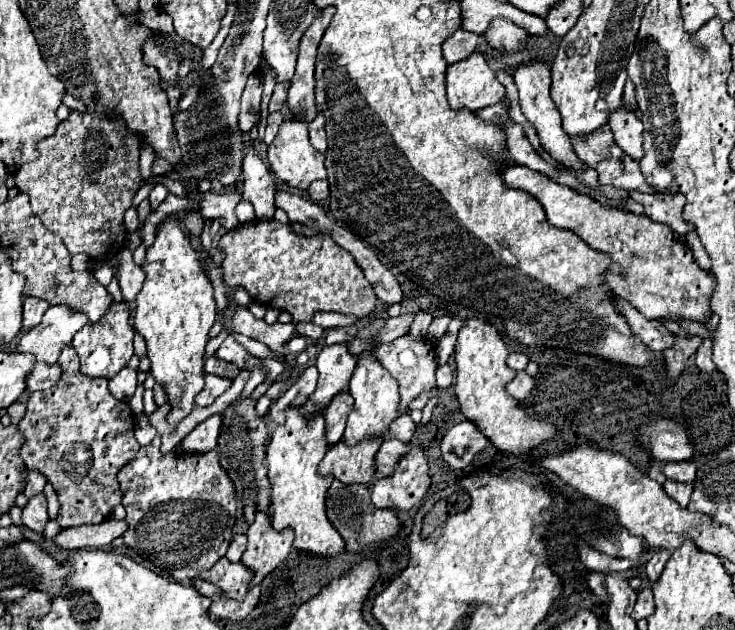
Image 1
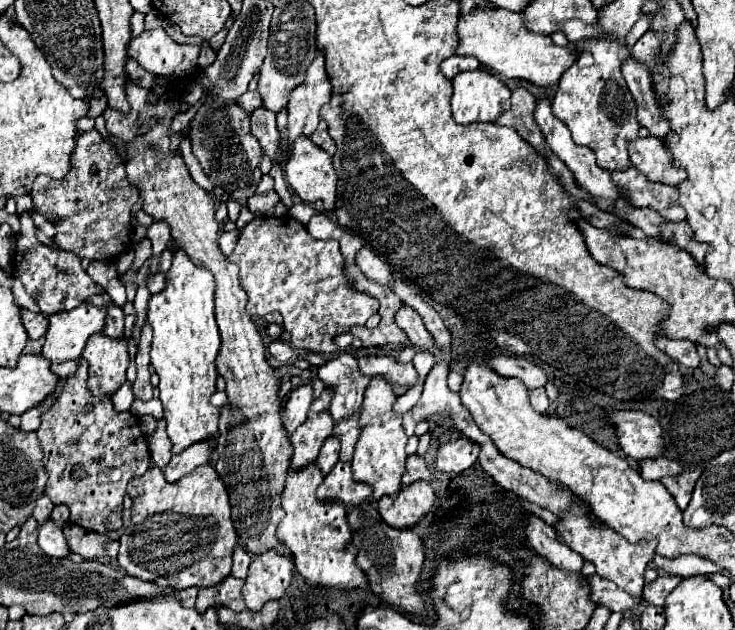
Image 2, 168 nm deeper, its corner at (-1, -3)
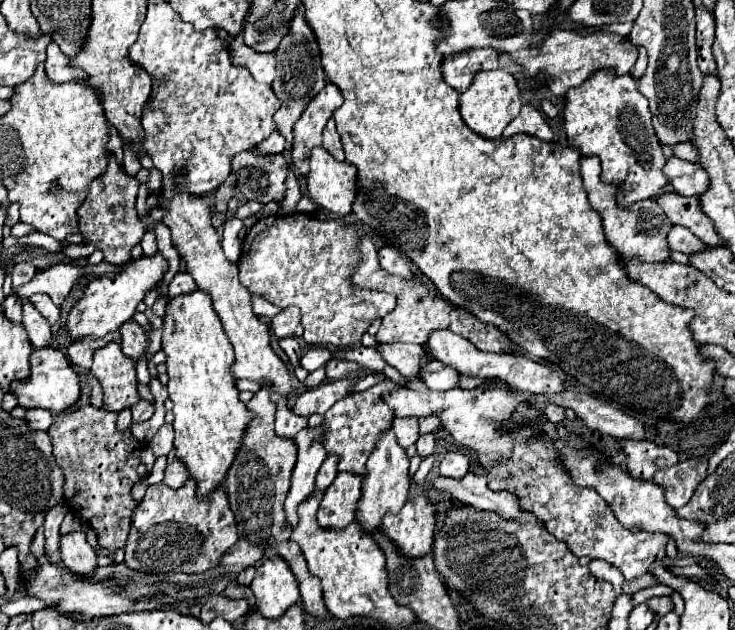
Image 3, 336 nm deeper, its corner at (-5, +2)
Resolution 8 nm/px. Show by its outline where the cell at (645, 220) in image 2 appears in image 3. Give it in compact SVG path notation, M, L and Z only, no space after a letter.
M673 225L667 233L667 241L671 249L683 251L683 253L697 253L697 249L701 249L703 241L697 239L693 233L689 233L689 229L681 227L681 225Z

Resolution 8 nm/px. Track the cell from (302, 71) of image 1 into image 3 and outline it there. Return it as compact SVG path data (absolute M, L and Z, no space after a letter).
M329 81L321 89L321 93L317 93L309 101L307 109L303 111L303 115L295 123L295 129L293 129L295 141L291 147L291 159L301 175L305 175L309 169L311 149L321 145L321 133L323 133L325 123L331 119L333 109L337 109L341 105L343 105L343 95L337 89L337 85L333 85Z

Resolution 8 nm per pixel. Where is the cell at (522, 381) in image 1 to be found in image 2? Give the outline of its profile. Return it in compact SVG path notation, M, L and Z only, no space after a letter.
M539 388L539 390L531 390L531 392L529 392L529 400L531 400L531 406L533 406L537 412L547 414L549 398L547 398L547 394L545 394L543 388Z

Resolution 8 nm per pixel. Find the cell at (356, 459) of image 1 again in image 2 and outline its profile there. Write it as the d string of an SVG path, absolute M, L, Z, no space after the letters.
M337 462L337 466L325 476L323 484L317 490L317 498L321 502L343 502L347 508L357 508L361 502L365 502L371 494L371 486L365 486L361 482L355 482L351 476L351 464L349 462Z

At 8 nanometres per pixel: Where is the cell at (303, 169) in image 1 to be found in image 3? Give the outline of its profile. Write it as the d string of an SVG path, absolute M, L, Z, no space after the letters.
M315 147L309 157L307 191L311 199L327 211L345 215L351 213L355 197L355 167L347 161L337 161L323 147Z

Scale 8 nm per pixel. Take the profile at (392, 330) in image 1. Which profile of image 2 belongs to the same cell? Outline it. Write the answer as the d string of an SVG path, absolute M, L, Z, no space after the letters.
M341 352L325 366L318 368L318 377L327 388L333 390L329 414L335 420L347 418L361 408L365 386L369 386L369 376L361 375L356 357Z

